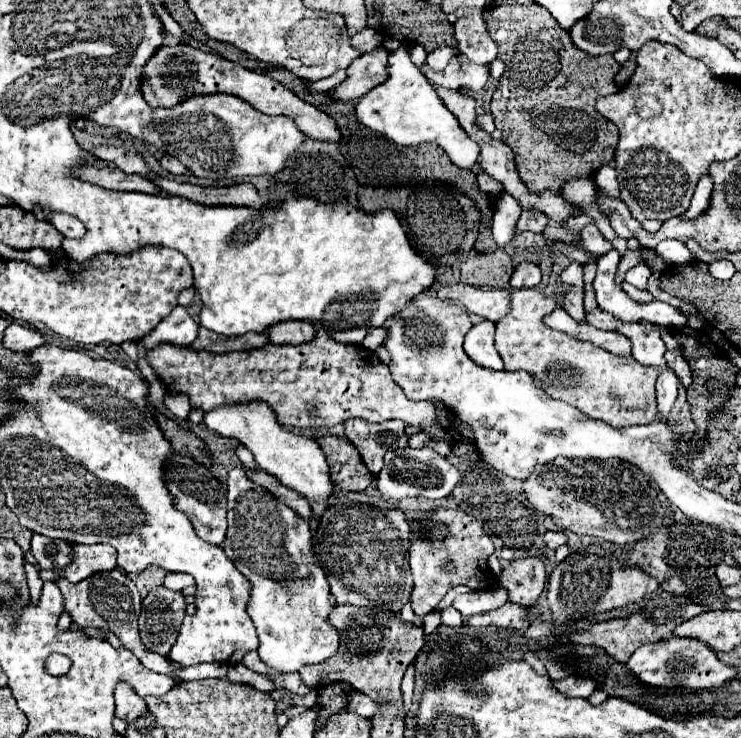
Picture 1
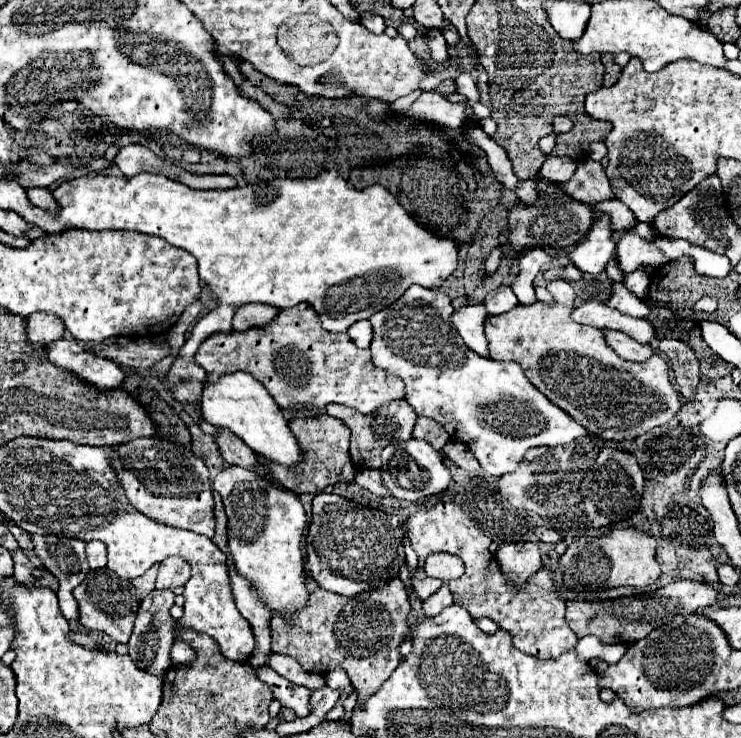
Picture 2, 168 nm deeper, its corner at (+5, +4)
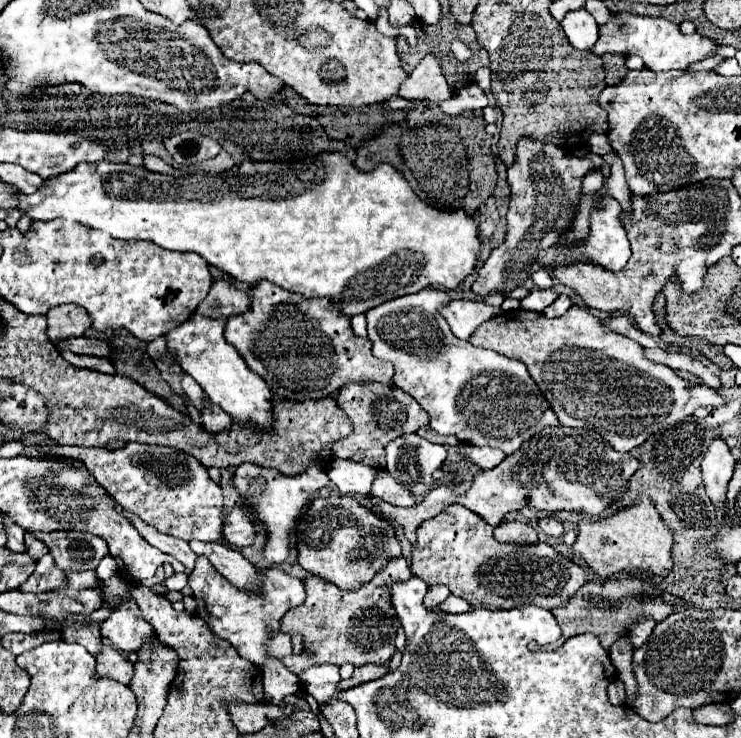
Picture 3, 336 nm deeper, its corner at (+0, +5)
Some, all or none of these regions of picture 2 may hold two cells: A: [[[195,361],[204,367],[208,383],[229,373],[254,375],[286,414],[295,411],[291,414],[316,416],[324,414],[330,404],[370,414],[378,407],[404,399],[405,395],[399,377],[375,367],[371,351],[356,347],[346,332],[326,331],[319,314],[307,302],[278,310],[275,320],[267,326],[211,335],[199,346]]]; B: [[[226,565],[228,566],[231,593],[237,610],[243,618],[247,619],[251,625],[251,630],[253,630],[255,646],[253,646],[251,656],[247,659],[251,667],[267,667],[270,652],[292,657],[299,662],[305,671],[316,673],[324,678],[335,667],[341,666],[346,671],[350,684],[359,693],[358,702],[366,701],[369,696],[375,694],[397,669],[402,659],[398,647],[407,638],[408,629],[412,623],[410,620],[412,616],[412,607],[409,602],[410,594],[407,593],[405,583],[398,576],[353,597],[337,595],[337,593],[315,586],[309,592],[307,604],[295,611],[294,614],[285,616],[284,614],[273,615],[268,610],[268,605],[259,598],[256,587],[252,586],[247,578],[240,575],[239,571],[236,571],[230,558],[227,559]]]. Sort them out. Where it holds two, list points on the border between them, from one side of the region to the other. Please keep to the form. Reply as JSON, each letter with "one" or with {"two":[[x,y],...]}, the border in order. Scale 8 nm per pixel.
{"A":"one","B":{"two":[[273,615],[269,621],[272,651]]}}

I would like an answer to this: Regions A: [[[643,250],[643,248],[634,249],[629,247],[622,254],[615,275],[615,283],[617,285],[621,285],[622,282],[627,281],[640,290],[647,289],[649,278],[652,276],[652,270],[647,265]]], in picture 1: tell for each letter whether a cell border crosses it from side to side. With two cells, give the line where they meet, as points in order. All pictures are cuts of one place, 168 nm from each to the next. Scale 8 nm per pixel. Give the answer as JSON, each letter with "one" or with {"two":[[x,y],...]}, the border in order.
{"A":{"two":[[646,264],[640,262],[633,265],[624,274],[625,280]]}}

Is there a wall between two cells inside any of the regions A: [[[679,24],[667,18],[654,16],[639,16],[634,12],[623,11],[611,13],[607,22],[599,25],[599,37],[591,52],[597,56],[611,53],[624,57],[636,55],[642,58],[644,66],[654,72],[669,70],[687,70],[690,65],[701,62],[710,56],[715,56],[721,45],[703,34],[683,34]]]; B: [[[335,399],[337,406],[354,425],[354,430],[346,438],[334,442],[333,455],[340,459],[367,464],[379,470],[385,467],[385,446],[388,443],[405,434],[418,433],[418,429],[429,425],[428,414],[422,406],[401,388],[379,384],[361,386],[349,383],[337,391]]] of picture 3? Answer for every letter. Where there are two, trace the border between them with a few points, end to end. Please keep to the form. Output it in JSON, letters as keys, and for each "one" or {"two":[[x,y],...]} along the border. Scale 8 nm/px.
{"A":"one","B":"one"}

